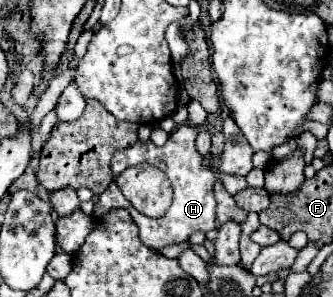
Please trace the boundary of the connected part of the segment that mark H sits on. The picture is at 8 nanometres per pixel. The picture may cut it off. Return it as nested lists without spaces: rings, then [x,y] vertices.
[[[183,123],[179,125],[175,131],[169,133],[169,139],[165,145],[157,147],[153,141],[137,141],[131,147],[125,149],[115,149],[113,151],[113,159],[111,159],[111,173],[113,177],[117,177],[123,169],[131,167],[131,165],[141,165],[141,163],[149,163],[159,167],[173,185],[173,205],[169,207],[169,211],[159,217],[159,219],[151,219],[147,215],[139,215],[139,211],[125,199],[125,195],[121,193],[121,189],[115,185],[115,181],[111,181],[111,185],[99,195],[99,203],[95,205],[93,215],[97,219],[101,219],[103,215],[107,215],[111,209],[123,207],[131,213],[133,221],[139,227],[139,237],[141,241],[153,249],[153,251],[161,251],[163,247],[181,243],[181,241],[189,241],[189,237],[197,231],[207,233],[211,229],[215,229],[215,199],[213,199],[213,185],[217,181],[217,171],[219,171],[219,159],[221,155],[211,155],[211,165],[203,165],[203,155],[197,153],[195,149],[195,137],[197,137],[199,129],[191,123]]]

